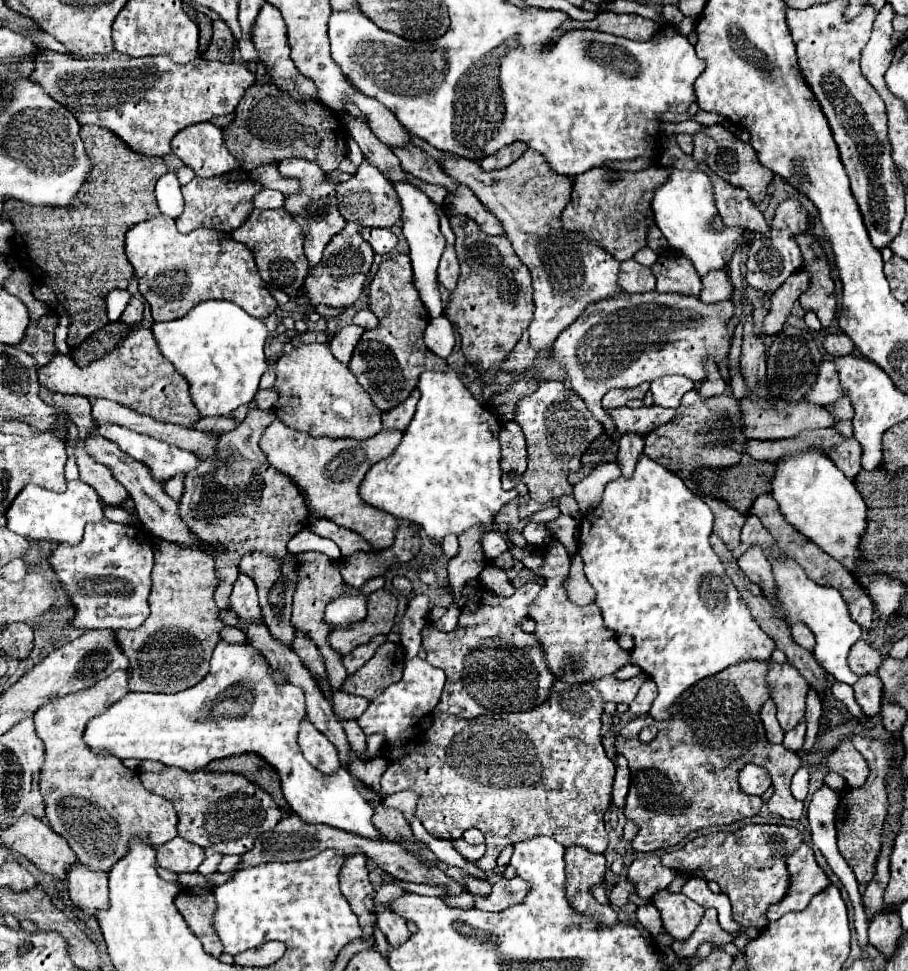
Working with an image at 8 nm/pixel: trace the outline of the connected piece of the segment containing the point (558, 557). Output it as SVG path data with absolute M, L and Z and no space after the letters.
M550 542L546 548L546 568L542 566L542 576L546 578L546 584L532 602L528 618L536 622L534 636L542 646L546 664L550 672L556 676L556 680L566 684L568 682L586 684L604 678L608 674L614 674L618 668L626 666L630 662L630 654L618 646L616 634L604 628L602 612L598 606L594 604L576 606L574 602L570 602L564 590L568 572L570 572L570 554L560 542Z

